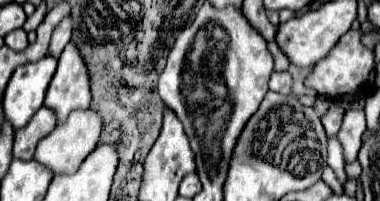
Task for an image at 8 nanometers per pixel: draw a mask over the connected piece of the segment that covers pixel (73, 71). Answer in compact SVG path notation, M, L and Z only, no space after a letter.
M69 42L59 56L57 72L47 88L45 106L57 112L59 122L65 120L73 108L91 106L89 70L75 42Z

